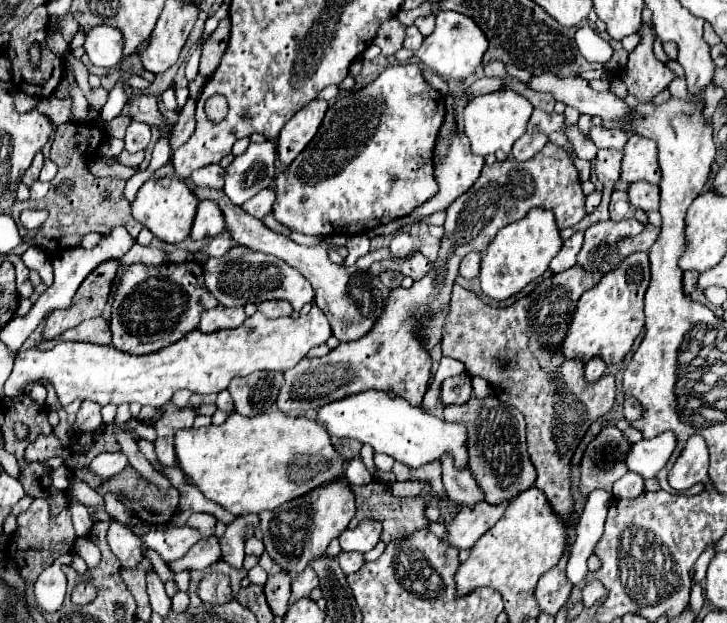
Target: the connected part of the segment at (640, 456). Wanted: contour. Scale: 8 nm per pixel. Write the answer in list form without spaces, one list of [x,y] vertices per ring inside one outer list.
[[[667,431],[655,439],[641,439],[639,443],[633,443],[629,455],[625,457],[625,463],[629,471],[639,473],[643,479],[651,479],[669,461],[673,449],[675,449],[675,435]]]

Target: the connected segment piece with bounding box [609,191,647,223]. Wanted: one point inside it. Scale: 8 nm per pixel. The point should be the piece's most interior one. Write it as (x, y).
(620, 208)

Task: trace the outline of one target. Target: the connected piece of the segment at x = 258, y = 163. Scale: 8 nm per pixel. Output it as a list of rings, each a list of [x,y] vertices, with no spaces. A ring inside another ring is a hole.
[[[271,141],[249,143],[247,151],[235,157],[233,163],[225,169],[225,195],[235,205],[243,205],[261,189],[271,187],[277,173],[275,159],[275,145]]]

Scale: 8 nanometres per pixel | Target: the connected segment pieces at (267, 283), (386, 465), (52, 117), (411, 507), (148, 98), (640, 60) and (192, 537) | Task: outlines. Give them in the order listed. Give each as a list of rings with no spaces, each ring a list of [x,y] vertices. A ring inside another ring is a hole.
[[[235,245],[227,255],[223,257],[211,257],[205,267],[205,285],[215,295],[215,299],[225,307],[243,307],[245,303],[253,301],[261,303],[265,299],[285,299],[293,305],[295,311],[301,311],[303,305],[311,303],[315,299],[315,291],[311,283],[293,267],[289,267],[285,261],[265,255],[259,251],[251,251],[247,247]]]
[[[375,452],[374,462],[378,470],[383,472],[389,472],[391,471],[395,460],[389,455]]]
[[[47,97],[37,105],[37,111],[43,113],[53,127],[67,123],[69,115],[71,115],[71,99],[55,99],[55,97]]]
[[[373,479],[369,485],[349,485],[349,489],[355,493],[355,505],[357,505],[357,513],[351,519],[349,527],[355,527],[359,521],[363,519],[373,519],[379,521],[383,525],[383,533],[381,533],[381,541],[383,543],[391,543],[395,539],[405,537],[405,533],[413,533],[417,529],[427,527],[427,519],[423,515],[425,503],[421,497],[411,497],[411,499],[397,499],[391,495],[391,489],[387,485],[383,485],[381,481]]]
[[[133,94],[129,100],[130,117],[135,121],[155,125],[159,127],[161,133],[165,133],[167,123],[165,123],[165,117],[159,111],[155,111],[157,103],[159,103],[157,95]]]
[[[647,25],[641,27],[639,31],[639,45],[637,49],[629,55],[629,63],[623,73],[623,82],[627,87],[629,95],[636,97],[640,102],[648,103],[669,83],[675,79],[675,73],[667,69],[661,61],[655,59],[653,55],[653,29]]]
[[[165,523],[153,525],[149,533],[141,539],[143,545],[155,549],[163,557],[163,561],[175,561],[181,559],[201,539],[201,533],[191,527],[177,527],[173,523]]]

